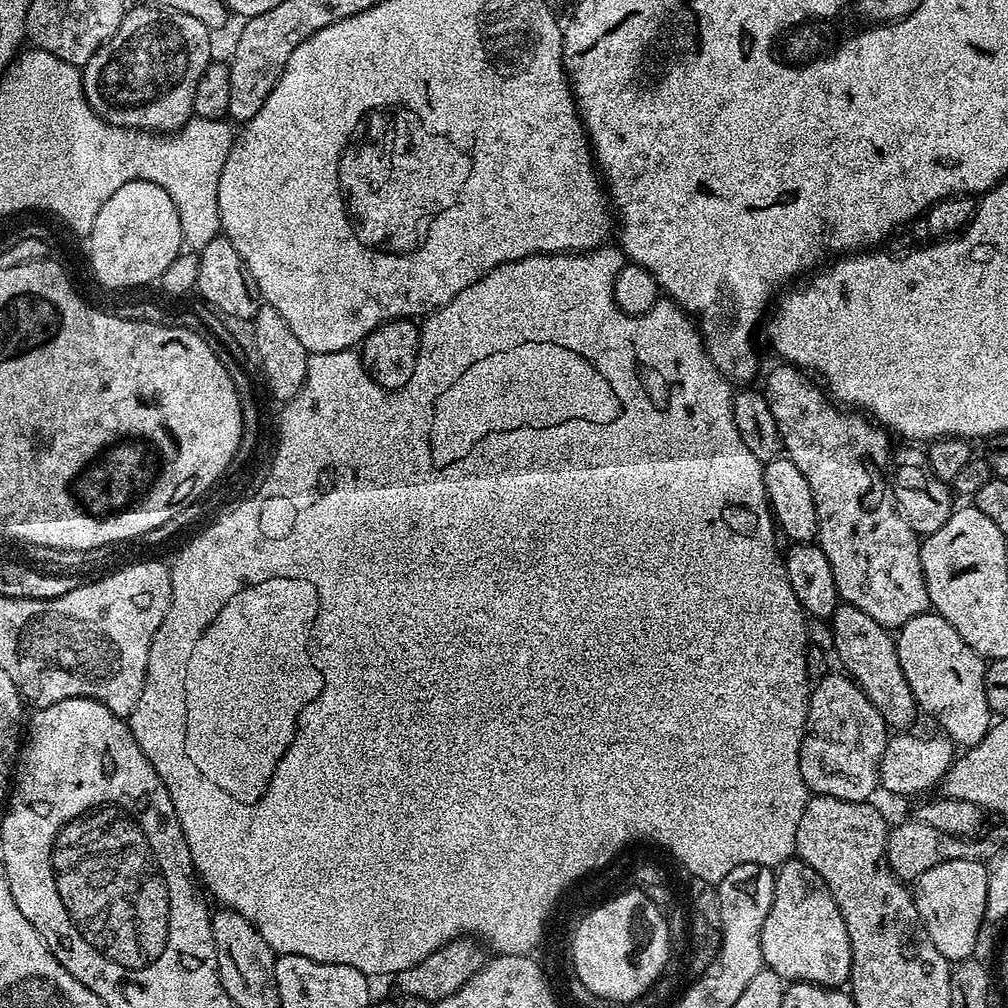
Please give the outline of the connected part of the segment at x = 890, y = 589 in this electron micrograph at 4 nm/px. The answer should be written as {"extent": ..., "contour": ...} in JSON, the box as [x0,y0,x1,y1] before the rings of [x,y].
{"extent":[762,362,930,630],"contour":[[[783,362],[777,365],[762,385],[762,391],[766,402],[770,402],[774,422],[778,422],[778,434],[787,459],[792,460],[794,466],[806,474],[806,482],[810,482],[810,494],[814,494],[814,510],[818,514],[816,540],[826,558],[830,558],[834,586],[838,586],[843,603],[858,606],[858,610],[870,614],[874,622],[886,629],[899,630],[910,618],[918,618],[918,614],[929,611],[930,605],[920,561],[921,537],[902,519],[891,499],[880,500],[890,464],[889,433],[867,415],[837,406],[827,391],[801,369]]]}

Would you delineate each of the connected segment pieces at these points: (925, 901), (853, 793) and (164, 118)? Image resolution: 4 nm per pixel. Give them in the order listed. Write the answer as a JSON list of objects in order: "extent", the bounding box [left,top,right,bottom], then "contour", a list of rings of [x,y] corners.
[{"extent":[914,859,989,962],"contour":[[[983,859],[951,860],[930,866],[914,882],[914,899],[920,921],[930,934],[930,942],[950,962],[967,960],[980,940],[980,927],[986,924],[986,890],[989,865]]]},{"extent":[800,674,890,802],"contour":[[[829,674],[811,685],[804,737],[800,747],[800,769],[809,793],[833,796],[846,802],[868,802],[880,788],[880,763],[890,735],[888,723],[878,714],[874,702],[847,674]]]},{"extent":[82,7,213,134],"contour":[[[129,7],[125,11],[122,22],[112,36],[111,41],[103,44],[82,66],[86,102],[92,107],[94,114],[102,117],[107,124],[113,124],[119,128],[143,128],[146,132],[163,132],[165,134],[176,132],[193,115],[192,107],[194,106],[194,94],[198,90],[198,78],[202,78],[206,66],[213,63],[212,36],[213,33],[206,26],[202,26],[202,22],[198,22],[198,18],[190,18],[190,14],[178,14],[177,12],[168,11],[166,8]]]}]

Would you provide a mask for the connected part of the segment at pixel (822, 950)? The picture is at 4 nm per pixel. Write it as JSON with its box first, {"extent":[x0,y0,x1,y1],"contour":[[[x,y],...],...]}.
{"extent":[762,858,852,988],"contour":[[[798,858],[784,861],[775,869],[774,902],[770,906],[770,914],[766,914],[766,922],[762,926],[762,958],[764,967],[774,970],[786,982],[803,982],[820,984],[824,988],[840,988],[849,983],[852,974],[852,947],[850,934],[846,934],[846,922],[842,922],[842,914],[822,878],[818,878],[818,870],[806,866]]]}

